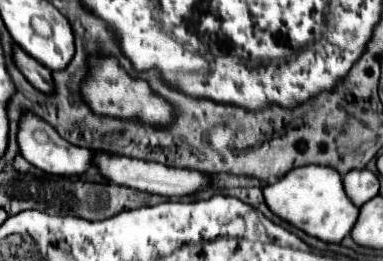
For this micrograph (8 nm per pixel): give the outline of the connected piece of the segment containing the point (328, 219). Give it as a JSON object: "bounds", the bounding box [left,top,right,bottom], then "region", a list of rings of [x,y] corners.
{"bounds":[264,165,360,243],"region":[[[322,165],[292,169],[276,183],[264,187],[264,199],[272,213],[326,243],[340,243],[346,235],[350,235],[360,215],[360,209],[352,205],[344,191],[342,175],[338,175],[336,169],[328,169]]]}

